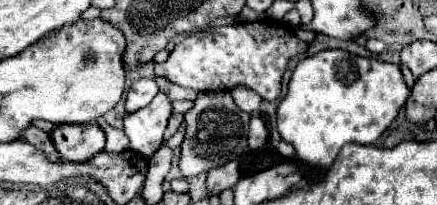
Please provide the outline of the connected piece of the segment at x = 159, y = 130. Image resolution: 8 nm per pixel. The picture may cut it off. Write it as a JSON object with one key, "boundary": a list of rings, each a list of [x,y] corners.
{"boundary":[[[162,90],[146,108],[126,114],[124,132],[130,138],[130,148],[142,156],[152,156],[162,144],[162,136],[170,120],[170,114],[172,102]]]}

